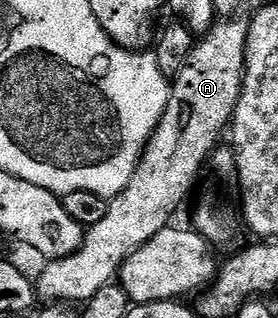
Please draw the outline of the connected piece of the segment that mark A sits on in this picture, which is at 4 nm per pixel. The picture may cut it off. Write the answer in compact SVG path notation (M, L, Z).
M239 18L220 19L196 43L195 48L189 54L189 62L173 78L171 84L171 97L167 103L165 114L157 126L157 130L149 138L147 148L143 151L143 157L139 159L137 170L131 181L125 186L121 194L117 194L107 205L105 218L97 222L97 226L86 229L82 248L77 249L60 260L50 261L47 269L37 276L37 292L44 296L47 302L86 302L97 294L106 284L112 283L118 277L123 263L131 257L145 242L153 238L161 229L168 227L175 216L175 211L187 200L203 163L212 159L213 153L220 147L219 139L224 139L228 131L233 114L237 110L237 102L241 98L241 86L243 85L243 73L247 71L245 58L247 57L247 27Z

